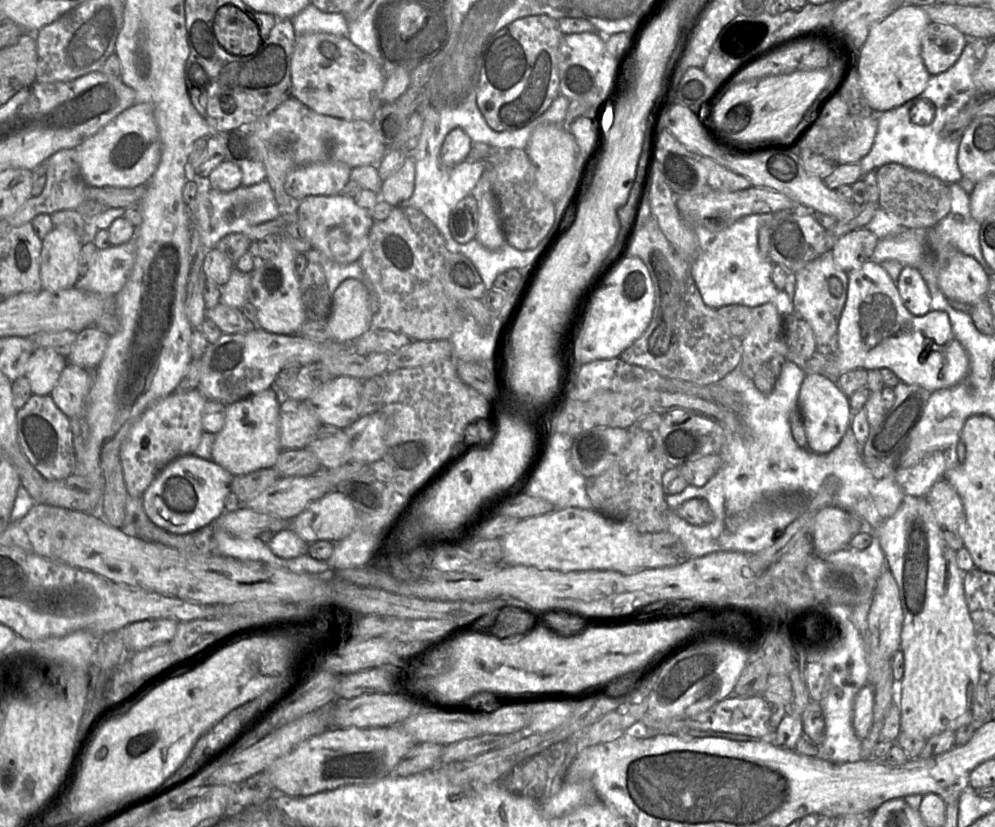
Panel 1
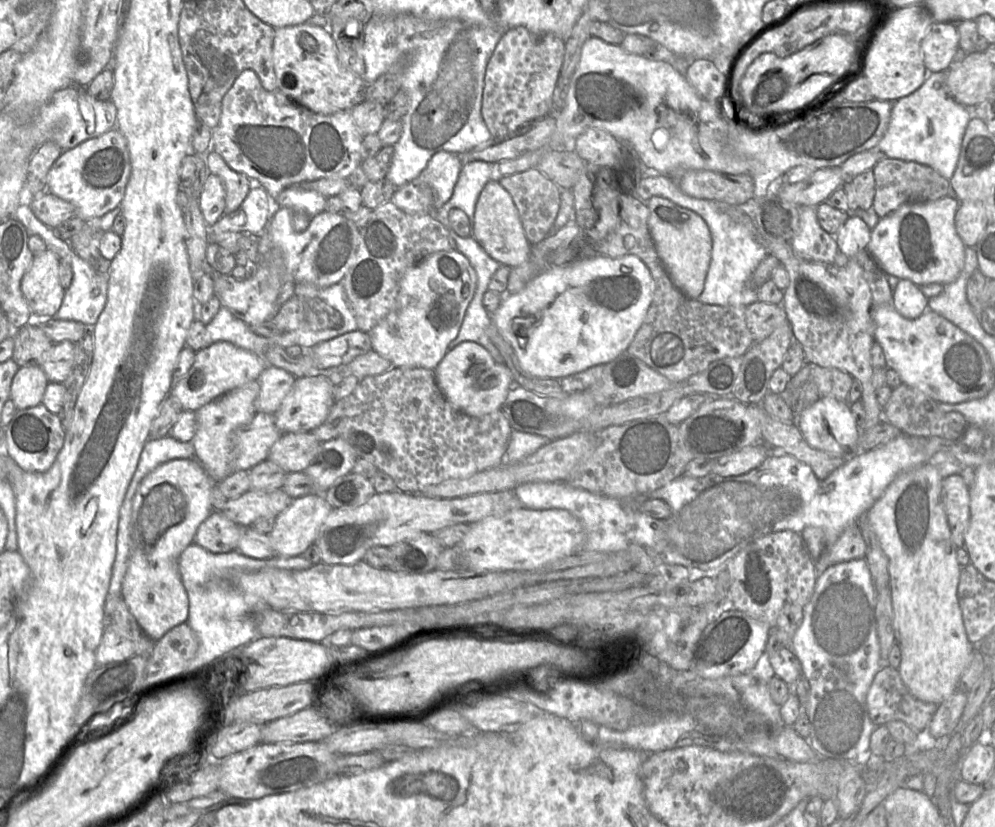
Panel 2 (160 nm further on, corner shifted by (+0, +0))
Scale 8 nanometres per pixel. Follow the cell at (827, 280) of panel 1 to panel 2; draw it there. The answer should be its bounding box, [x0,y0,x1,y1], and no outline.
[791,206,838,264]

